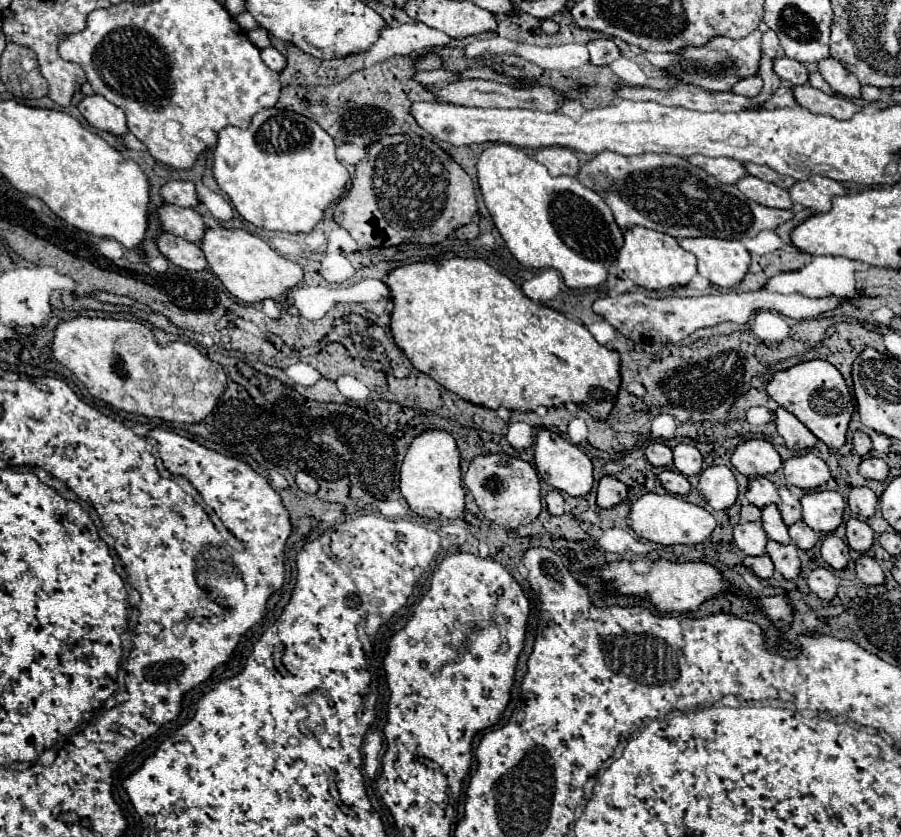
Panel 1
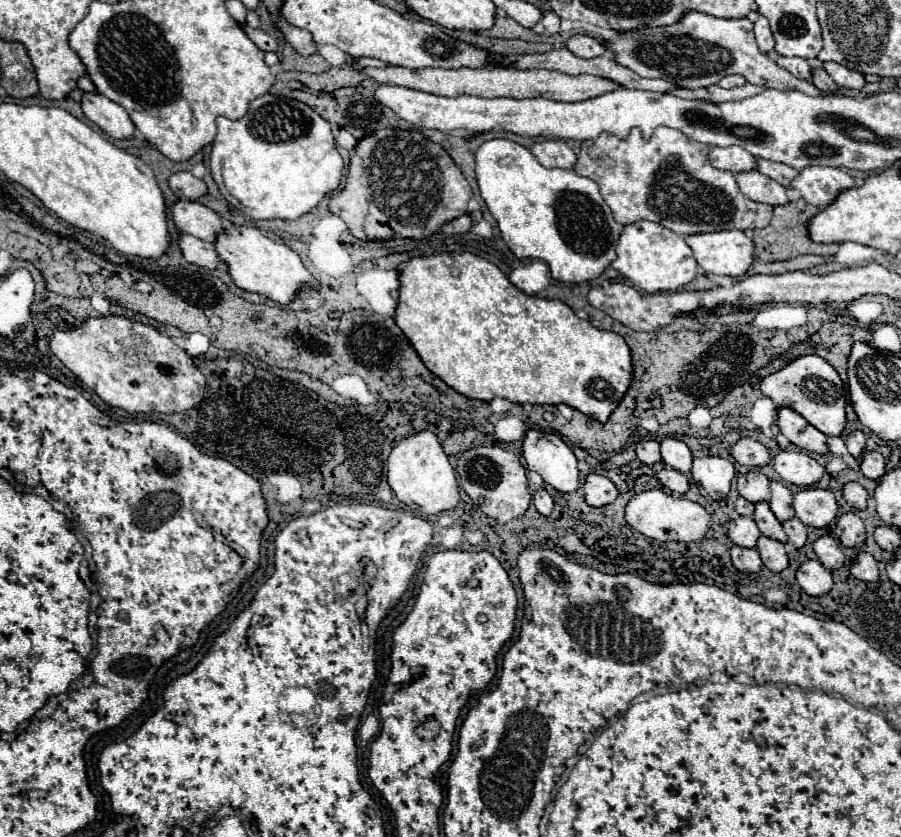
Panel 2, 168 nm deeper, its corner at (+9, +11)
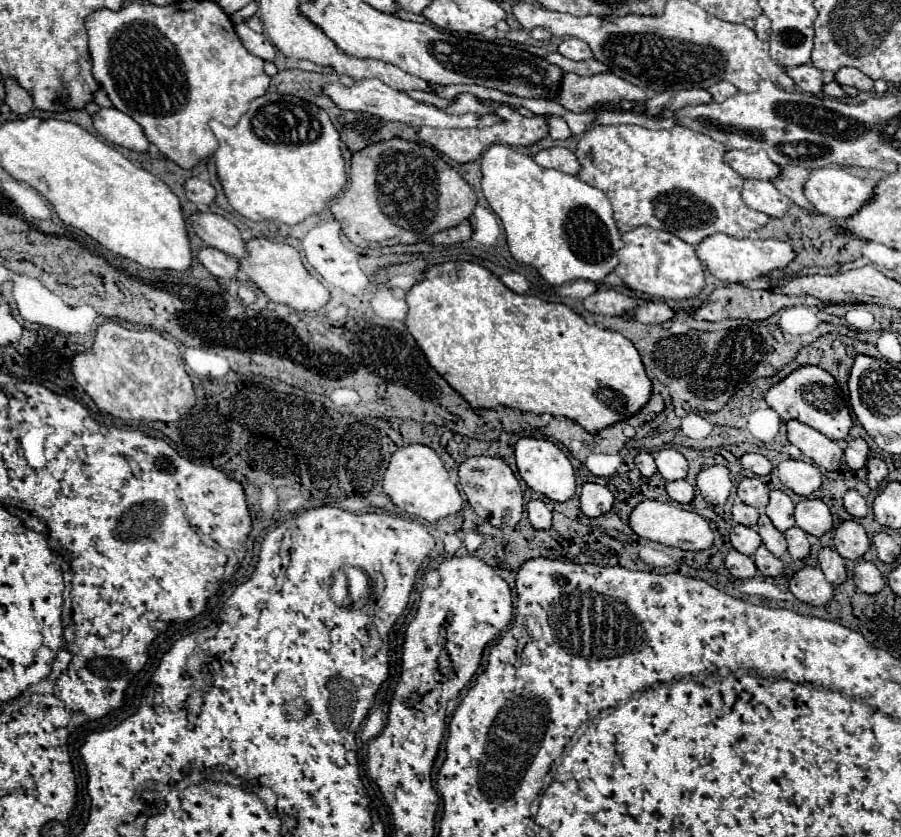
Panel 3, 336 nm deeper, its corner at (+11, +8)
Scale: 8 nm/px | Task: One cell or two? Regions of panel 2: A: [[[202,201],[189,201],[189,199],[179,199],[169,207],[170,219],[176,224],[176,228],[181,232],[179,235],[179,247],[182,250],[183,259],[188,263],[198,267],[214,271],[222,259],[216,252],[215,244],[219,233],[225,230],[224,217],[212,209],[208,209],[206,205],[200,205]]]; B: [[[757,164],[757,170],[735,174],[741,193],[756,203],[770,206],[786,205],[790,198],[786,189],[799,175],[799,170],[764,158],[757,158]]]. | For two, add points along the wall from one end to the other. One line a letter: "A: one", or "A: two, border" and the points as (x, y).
A: two, border (181, 234), (185, 232), (214, 244)
B: two, border (756, 170), (773, 178), (786, 188)

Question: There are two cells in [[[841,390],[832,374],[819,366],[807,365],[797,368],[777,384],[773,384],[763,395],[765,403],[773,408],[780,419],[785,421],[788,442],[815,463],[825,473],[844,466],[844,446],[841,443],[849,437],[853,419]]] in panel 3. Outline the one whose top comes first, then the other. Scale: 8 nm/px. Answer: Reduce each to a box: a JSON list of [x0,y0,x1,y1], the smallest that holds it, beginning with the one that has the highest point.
[[763,365,853,443],[785,420,844,473]]

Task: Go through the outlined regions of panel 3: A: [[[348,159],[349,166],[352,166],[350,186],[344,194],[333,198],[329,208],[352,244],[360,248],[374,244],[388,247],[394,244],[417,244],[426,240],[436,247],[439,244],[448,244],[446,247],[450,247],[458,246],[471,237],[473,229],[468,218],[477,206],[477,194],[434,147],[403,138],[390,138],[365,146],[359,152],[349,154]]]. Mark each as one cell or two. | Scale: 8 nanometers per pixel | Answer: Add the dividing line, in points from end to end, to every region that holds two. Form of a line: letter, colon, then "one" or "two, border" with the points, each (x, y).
A: two, border (467, 219), (460, 221), (452, 227), (441, 229), (431, 240)

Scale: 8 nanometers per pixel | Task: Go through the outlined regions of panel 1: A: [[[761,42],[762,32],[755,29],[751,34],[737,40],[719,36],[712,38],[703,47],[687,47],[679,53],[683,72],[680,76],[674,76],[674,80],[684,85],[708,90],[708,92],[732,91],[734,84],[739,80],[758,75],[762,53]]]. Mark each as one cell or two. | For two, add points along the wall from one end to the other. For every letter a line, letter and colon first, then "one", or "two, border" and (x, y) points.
A: one

